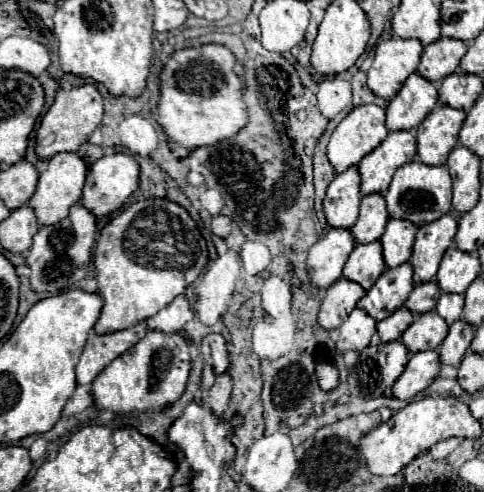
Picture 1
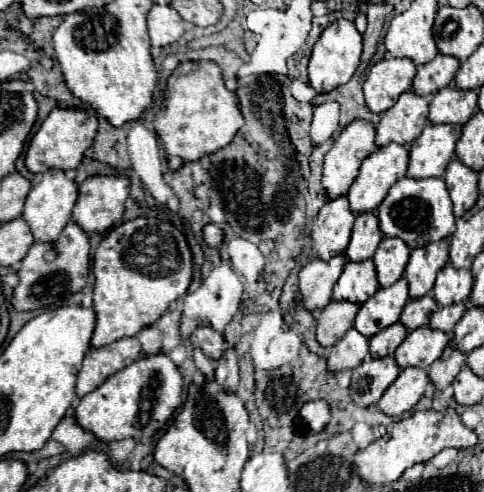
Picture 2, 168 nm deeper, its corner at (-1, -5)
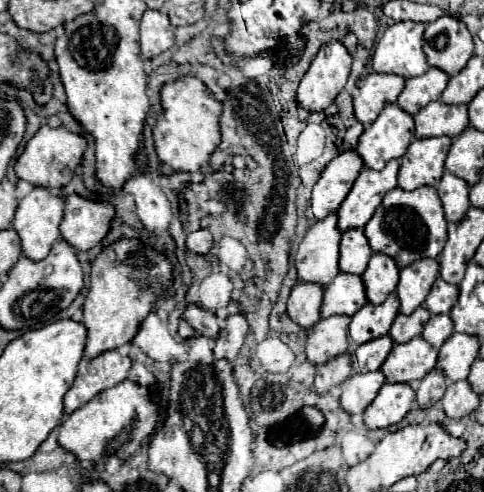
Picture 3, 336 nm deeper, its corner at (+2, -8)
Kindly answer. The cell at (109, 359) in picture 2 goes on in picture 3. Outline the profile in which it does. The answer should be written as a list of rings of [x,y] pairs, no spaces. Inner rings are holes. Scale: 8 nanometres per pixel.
[[[118,350],[102,352],[96,358],[82,358],[78,364],[78,374],[74,378],[72,388],[64,396],[64,412],[72,414],[80,406],[84,406],[98,392],[116,386],[124,378],[128,378],[132,360],[122,356]]]

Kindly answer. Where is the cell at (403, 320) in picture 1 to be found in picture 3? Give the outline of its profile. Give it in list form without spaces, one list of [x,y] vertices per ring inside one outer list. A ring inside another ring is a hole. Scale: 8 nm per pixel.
[[[386,334],[386,336],[380,336],[380,338],[374,338],[366,344],[360,344],[358,348],[354,348],[352,352],[352,366],[354,366],[354,372],[372,372],[372,370],[380,370],[380,366],[384,364],[386,356],[390,354],[394,342],[392,338]]]

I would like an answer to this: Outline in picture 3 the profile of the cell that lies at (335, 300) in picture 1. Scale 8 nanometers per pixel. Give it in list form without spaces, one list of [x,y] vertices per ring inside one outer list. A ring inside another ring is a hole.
[[[330,316],[314,324],[306,344],[308,360],[312,364],[324,364],[334,356],[348,352],[348,324],[350,316]]]

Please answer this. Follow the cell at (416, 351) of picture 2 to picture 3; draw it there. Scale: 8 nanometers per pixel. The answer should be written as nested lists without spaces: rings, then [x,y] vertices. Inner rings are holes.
[[[422,336],[412,338],[404,344],[394,344],[386,362],[382,364],[382,372],[386,382],[416,382],[422,380],[438,360],[438,350],[428,344]]]

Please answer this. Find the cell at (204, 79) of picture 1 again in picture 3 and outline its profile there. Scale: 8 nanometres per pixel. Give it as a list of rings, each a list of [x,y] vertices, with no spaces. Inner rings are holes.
[[[182,76],[162,86],[162,112],[154,126],[154,144],[160,162],[170,164],[176,172],[196,172],[208,162],[220,144],[222,104],[212,96],[208,86],[196,76]]]

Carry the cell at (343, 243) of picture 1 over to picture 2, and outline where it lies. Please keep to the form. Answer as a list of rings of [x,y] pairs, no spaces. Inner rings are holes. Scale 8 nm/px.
[[[333,257],[329,261],[313,259],[299,273],[299,293],[301,303],[309,313],[323,309],[331,301],[331,289],[343,269],[343,257]]]

